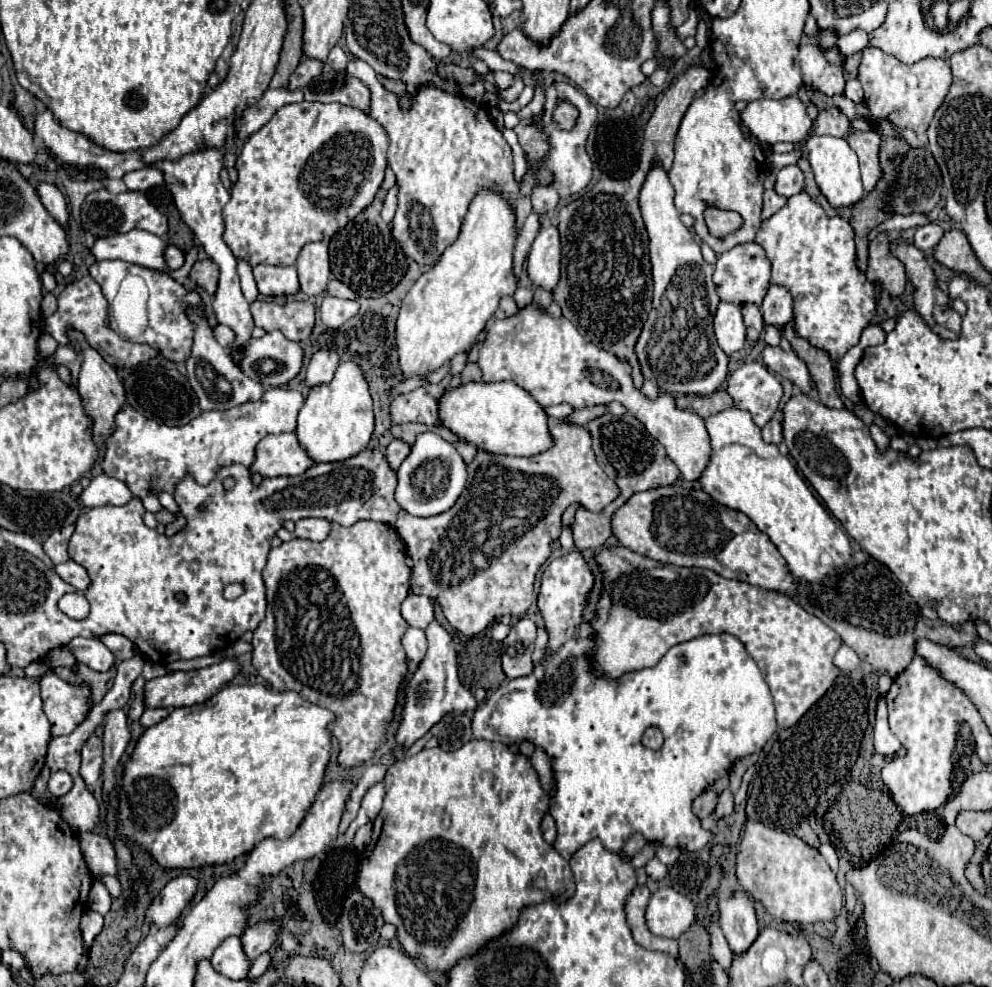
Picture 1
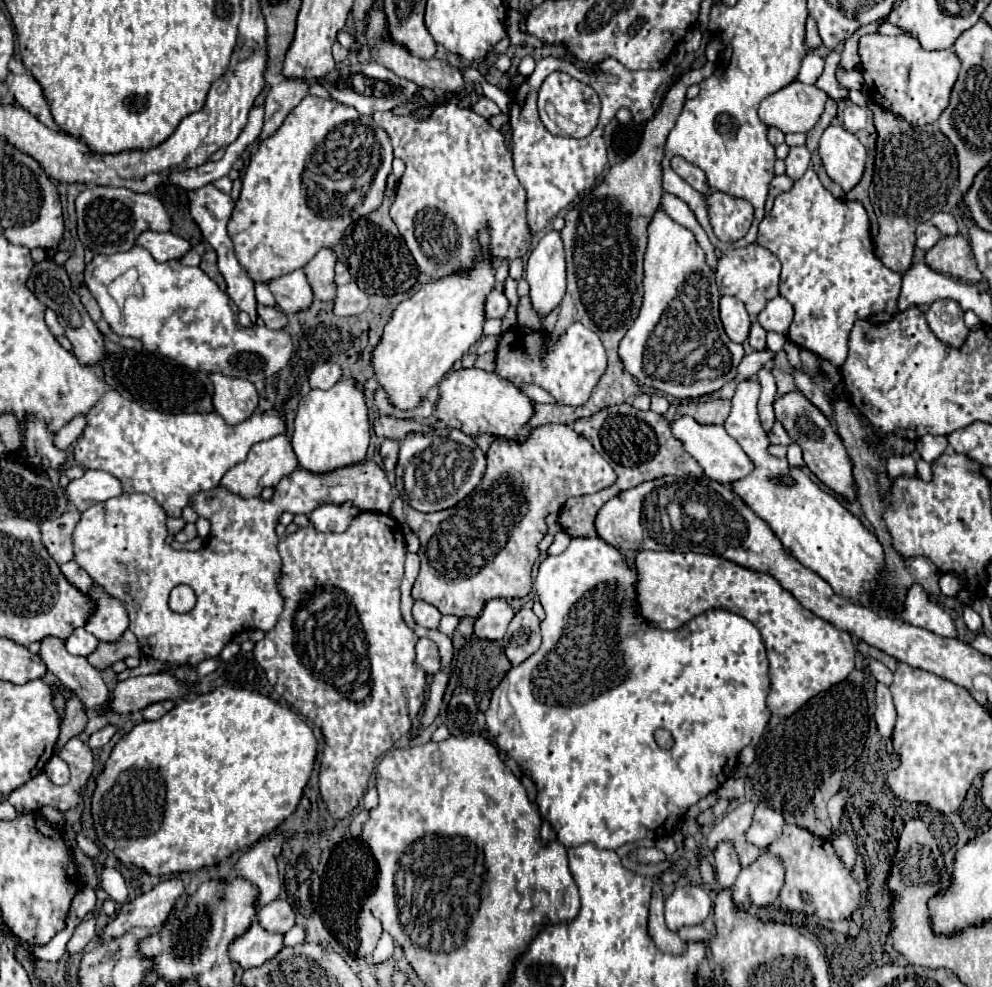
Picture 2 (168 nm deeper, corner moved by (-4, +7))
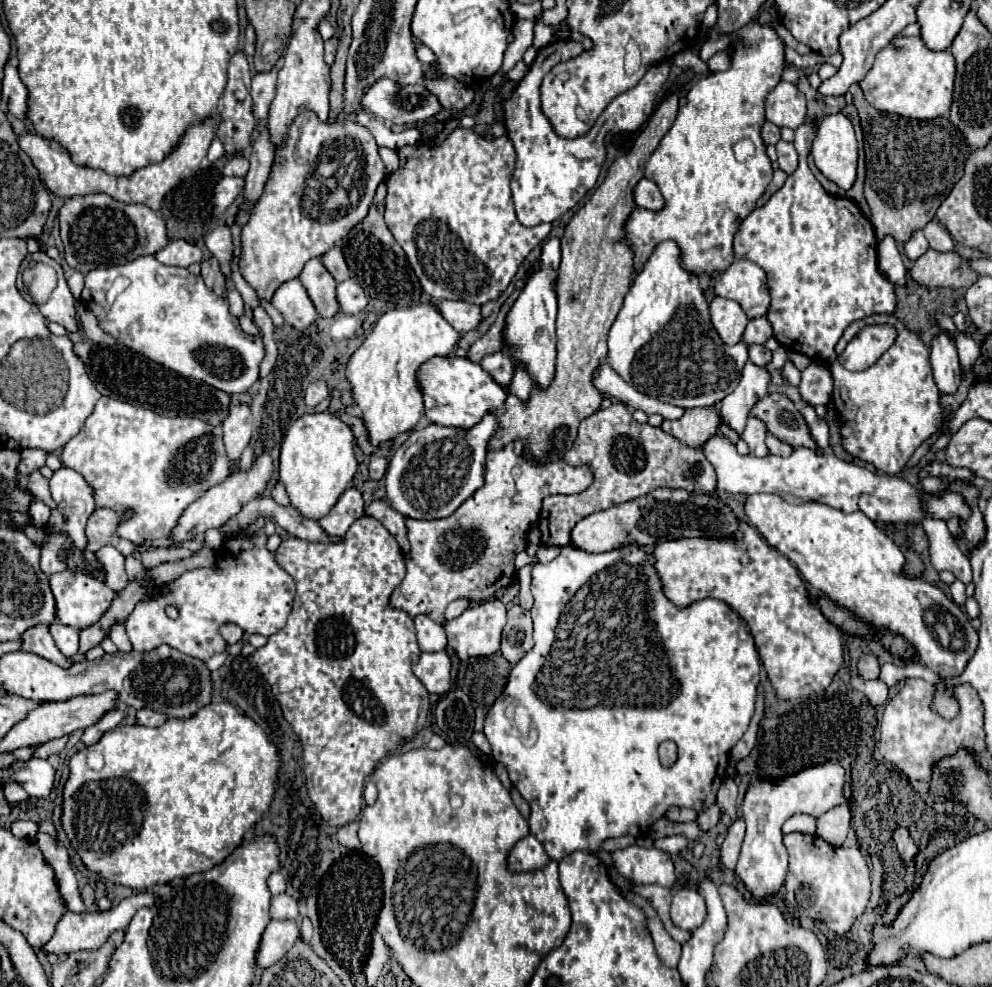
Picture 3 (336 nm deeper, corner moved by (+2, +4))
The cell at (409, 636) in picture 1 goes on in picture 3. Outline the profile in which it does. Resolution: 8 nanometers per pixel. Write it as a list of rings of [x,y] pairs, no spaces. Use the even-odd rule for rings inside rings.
[[[422,651],[412,671],[430,693],[444,695],[450,689],[450,657],[446,655],[446,651]]]

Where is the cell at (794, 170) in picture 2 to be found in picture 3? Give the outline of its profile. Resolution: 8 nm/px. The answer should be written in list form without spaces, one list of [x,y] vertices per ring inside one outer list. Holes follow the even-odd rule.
[[[778,141],[776,151],[778,151],[778,165],[780,165],[780,169],[786,175],[794,173],[794,169],[798,167],[798,153],[796,153],[794,145],[786,143],[786,141]]]

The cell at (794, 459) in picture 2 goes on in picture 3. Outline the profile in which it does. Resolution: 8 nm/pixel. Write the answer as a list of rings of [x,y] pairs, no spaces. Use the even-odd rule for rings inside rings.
[[[716,433],[700,447],[706,453],[706,459],[714,465],[718,491],[728,491],[734,495],[748,495],[748,493],[778,493],[788,503],[806,503],[818,501],[826,503],[834,509],[842,509],[846,513],[862,511],[872,521],[890,521],[890,523],[920,523],[926,517],[926,507],[930,507],[930,515],[936,519],[948,517],[968,517],[970,509],[964,499],[956,493],[944,491],[940,497],[936,495],[918,495],[918,489],[910,483],[902,481],[898,475],[882,475],[872,473],[866,467],[848,463],[838,459],[832,451],[810,451],[806,447],[796,447],[790,457],[766,455],[766,457],[752,457],[740,455],[736,445]]]

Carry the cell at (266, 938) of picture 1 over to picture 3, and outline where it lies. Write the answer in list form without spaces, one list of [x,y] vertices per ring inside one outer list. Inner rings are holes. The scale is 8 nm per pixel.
[[[280,893],[280,895],[272,897],[270,917],[272,919],[296,919],[298,917],[298,903],[292,897],[288,897],[286,893]]]

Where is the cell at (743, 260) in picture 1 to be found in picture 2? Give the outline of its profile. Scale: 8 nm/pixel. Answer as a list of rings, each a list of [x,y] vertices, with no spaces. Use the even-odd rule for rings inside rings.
[[[752,244],[746,248],[734,248],[724,252],[724,258],[718,260],[716,282],[720,294],[730,294],[738,298],[740,302],[746,304],[748,314],[756,318],[764,310],[764,306],[778,296],[778,276],[780,276],[780,260],[770,250]]]

